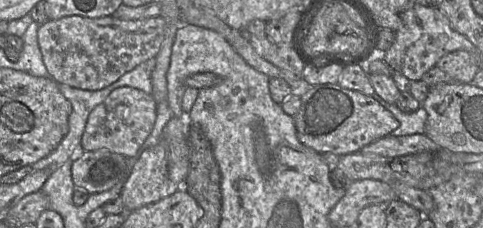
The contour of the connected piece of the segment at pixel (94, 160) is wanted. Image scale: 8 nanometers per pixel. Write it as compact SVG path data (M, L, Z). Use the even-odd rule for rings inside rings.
M106 149L79 151L72 159L71 176L77 189L89 194L111 189L130 172L130 160Z

